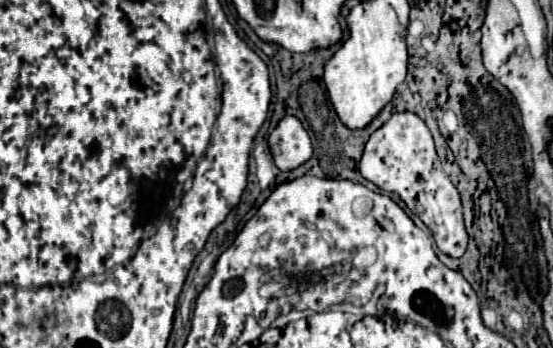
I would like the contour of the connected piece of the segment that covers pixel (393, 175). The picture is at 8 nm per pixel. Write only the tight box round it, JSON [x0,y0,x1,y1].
[359,114,469,258]

